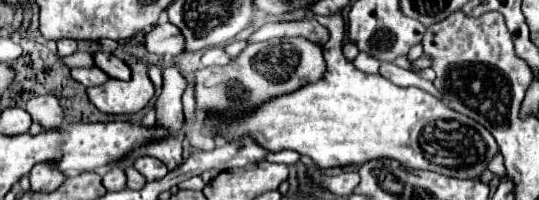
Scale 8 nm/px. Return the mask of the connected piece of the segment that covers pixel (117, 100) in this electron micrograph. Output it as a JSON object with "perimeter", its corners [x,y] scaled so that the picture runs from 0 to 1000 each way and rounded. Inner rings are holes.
{"perimeter":[[[230,275],[237,335],[245,345],[241,405],[204,395],[193,425],[163,445],[167,505],[197,575],[241,575],[263,555],[286,475],[286,425],[275,385],[275,335],[267,305]]]}

